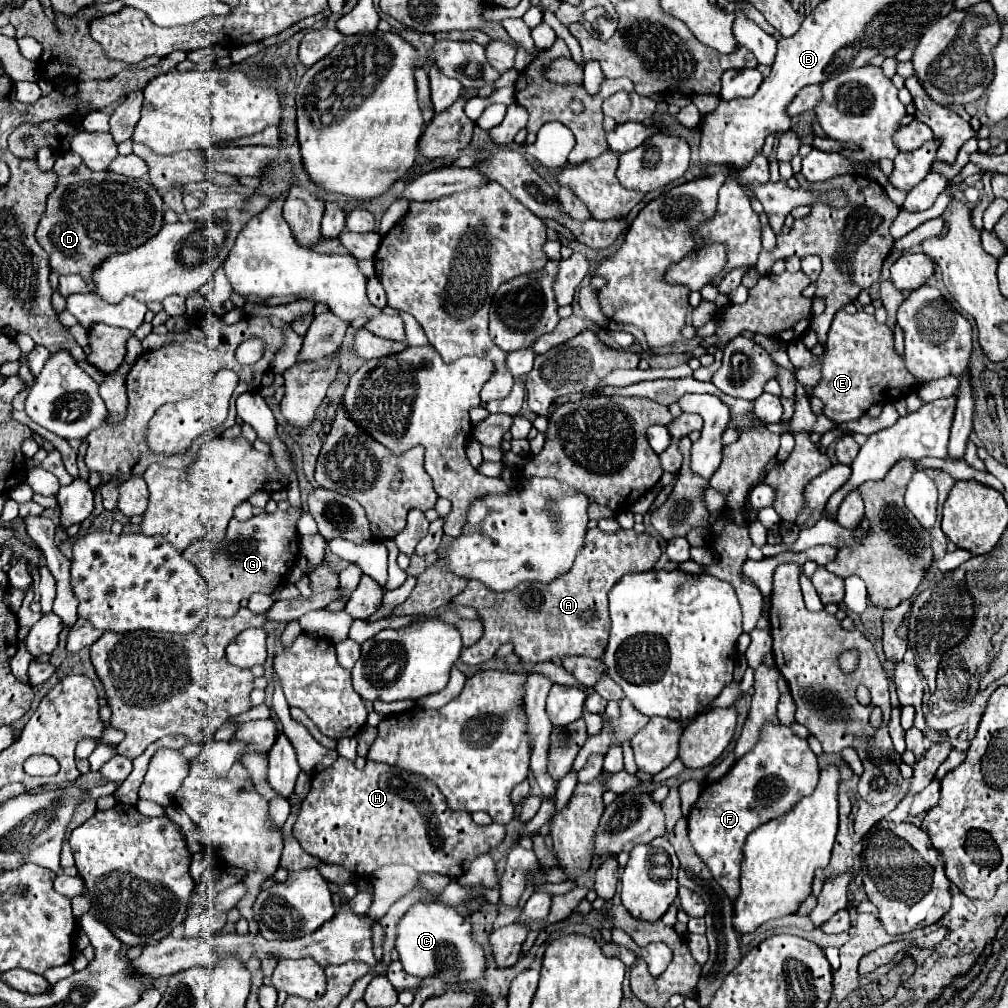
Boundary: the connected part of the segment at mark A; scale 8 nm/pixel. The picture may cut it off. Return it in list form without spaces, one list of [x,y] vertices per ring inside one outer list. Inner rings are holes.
[[[591,528],[571,570],[547,586],[541,582],[525,582],[507,594],[495,594],[481,582],[469,580],[463,594],[451,602],[473,606],[481,616],[485,634],[477,644],[461,650],[461,660],[471,666],[487,662],[495,656],[497,648],[509,640],[515,644],[515,654],[529,664],[545,660],[559,662],[563,656],[601,658],[611,626],[607,610],[609,590],[625,574],[651,570],[659,556],[659,542],[649,534],[637,534],[635,530],[605,534],[599,528]]]

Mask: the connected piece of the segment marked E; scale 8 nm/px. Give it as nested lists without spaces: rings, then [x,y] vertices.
[[[839,310],[835,314],[827,334],[827,348],[821,356],[809,352],[803,342],[791,342],[787,354],[797,370],[807,366],[821,368],[821,380],[809,390],[809,396],[819,398],[823,402],[823,414],[837,424],[859,420],[873,404],[897,402],[919,386],[915,376],[907,372],[903,356],[895,350],[893,330],[887,324],[879,324],[873,314],[863,310],[855,314]]]

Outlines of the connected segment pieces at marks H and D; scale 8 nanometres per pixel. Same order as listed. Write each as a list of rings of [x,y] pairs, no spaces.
[[[337,758],[329,768],[321,770],[311,778],[311,788],[293,826],[293,836],[299,840],[301,848],[307,854],[323,862],[337,864],[355,874],[357,878],[371,876],[381,866],[397,862],[413,864],[417,872],[437,872],[449,878],[459,878],[467,872],[473,858],[485,854],[503,840],[505,828],[501,824],[477,826],[471,820],[469,812],[451,812],[445,796],[437,790],[437,786],[419,774],[409,774],[405,770],[377,764],[371,760],[365,764],[363,770],[359,770],[353,762]]]
[[[75,152],[59,154],[53,170],[57,174],[57,188],[47,198],[47,210],[39,222],[35,236],[41,248],[49,252],[49,264],[55,272],[83,274],[83,278],[89,278],[91,270],[99,266],[99,262],[103,262],[107,256],[141,246],[161,230],[163,202],[157,194],[157,188],[151,186],[145,178],[133,180],[115,172],[93,172]]]

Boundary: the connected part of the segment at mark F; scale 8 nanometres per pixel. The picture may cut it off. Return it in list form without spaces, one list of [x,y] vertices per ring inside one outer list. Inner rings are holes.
[[[767,726],[761,732],[761,738],[757,746],[747,752],[743,758],[739,758],[733,768],[717,782],[703,788],[695,802],[695,810],[689,812],[689,840],[695,848],[695,852],[703,858],[703,862],[709,866],[713,878],[721,884],[725,894],[735,900],[739,896],[739,874],[743,864],[743,842],[745,838],[761,824],[769,822],[771,818],[777,818],[779,814],[785,814],[791,810],[799,798],[811,794],[817,786],[819,778],[819,766],[817,756],[811,752],[807,740],[795,736],[787,726]]]

